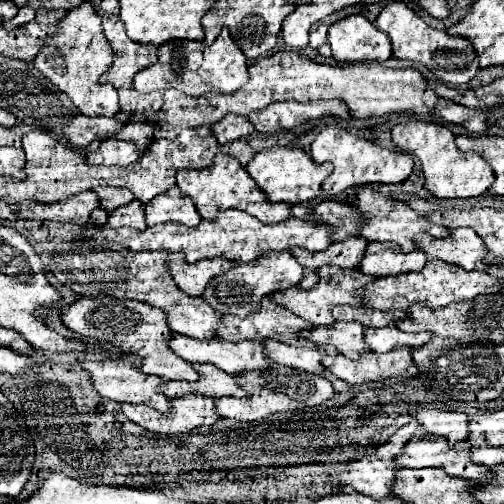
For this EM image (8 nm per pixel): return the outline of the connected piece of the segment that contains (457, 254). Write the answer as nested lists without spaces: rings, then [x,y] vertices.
[[[457,228],[449,238],[433,238],[423,234],[419,236],[419,248],[423,248],[423,252],[431,258],[463,266],[465,270],[479,268],[489,254],[481,236],[471,228]]]

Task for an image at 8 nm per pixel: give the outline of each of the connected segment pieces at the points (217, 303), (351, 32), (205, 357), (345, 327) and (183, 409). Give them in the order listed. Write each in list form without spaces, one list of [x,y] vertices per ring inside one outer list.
[[[273,252],[271,256],[263,256],[259,264],[233,264],[233,268],[207,284],[203,298],[225,316],[251,316],[261,308],[261,300],[269,294],[287,290],[297,286],[303,280],[301,264],[289,252]]]
[[[361,14],[347,16],[329,26],[327,42],[341,64],[383,64],[391,58],[387,34]]]
[[[173,336],[171,350],[191,364],[213,364],[231,376],[249,370],[269,370],[263,342],[227,342],[227,340],[195,340],[189,336]]]
[[[335,322],[333,326],[315,326],[315,328],[311,330],[311,336],[309,336],[309,334],[305,334],[305,336],[311,338],[315,344],[333,344],[333,346],[339,350],[339,354],[357,360],[357,358],[361,358],[363,354],[371,352],[371,348],[365,344],[365,330],[367,330],[367,328],[361,326],[359,322]]]
[[[183,396],[173,400],[173,412],[169,416],[169,426],[175,430],[195,430],[195,428],[211,428],[221,416],[215,410],[213,398],[203,396]]]

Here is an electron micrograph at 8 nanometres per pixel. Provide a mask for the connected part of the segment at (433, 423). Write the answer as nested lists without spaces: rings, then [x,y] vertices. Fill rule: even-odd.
[[[417,410],[417,420],[425,426],[429,434],[439,434],[447,438],[451,446],[463,442],[469,436],[467,414],[443,412],[443,410]]]

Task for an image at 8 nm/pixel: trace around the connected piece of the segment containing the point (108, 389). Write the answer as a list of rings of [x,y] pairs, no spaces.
[[[105,358],[103,362],[83,362],[81,364],[91,380],[93,380],[93,386],[97,388],[97,392],[103,396],[103,398],[109,398],[113,402],[119,402],[119,404],[145,404],[145,406],[151,406],[155,408],[157,412],[161,414],[169,414],[171,412],[171,398],[167,398],[159,386],[165,384],[163,378],[159,376],[149,376],[149,374],[143,374],[141,372],[141,366],[137,364],[137,360],[113,360],[113,358]]]

